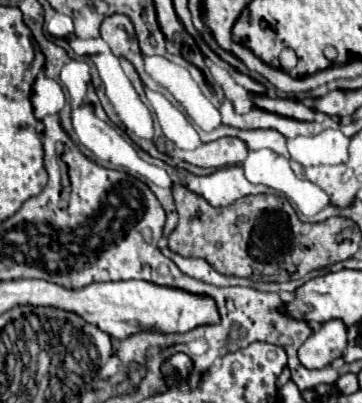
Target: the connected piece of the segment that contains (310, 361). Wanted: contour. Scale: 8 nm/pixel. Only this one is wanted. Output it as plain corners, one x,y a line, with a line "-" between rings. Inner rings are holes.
340,320
324,322
298,350
304,368
318,370
330,366
346,348
346,326

